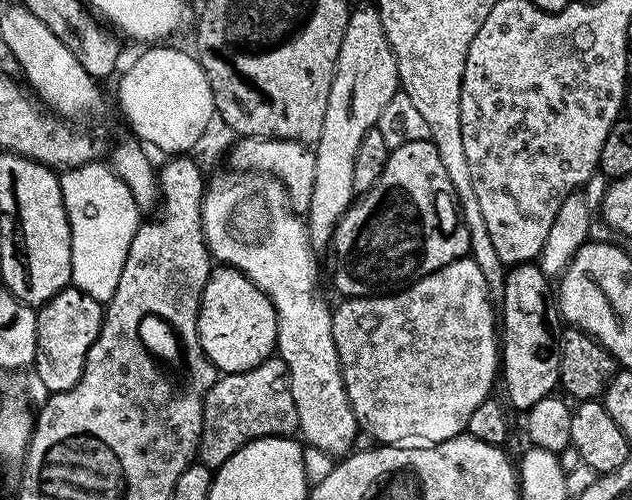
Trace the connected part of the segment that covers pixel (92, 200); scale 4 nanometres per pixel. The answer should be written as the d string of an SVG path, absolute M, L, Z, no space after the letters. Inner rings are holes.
M95 160L86 166L65 171L61 175L64 208L68 212L70 231L72 232L72 282L79 290L92 296L97 302L107 303L112 300L112 292L116 292L116 284L120 284L120 272L124 268L124 260L128 256L128 248L132 244L132 236L136 236L140 225L140 208L128 192L124 180L114 175L109 165Z

